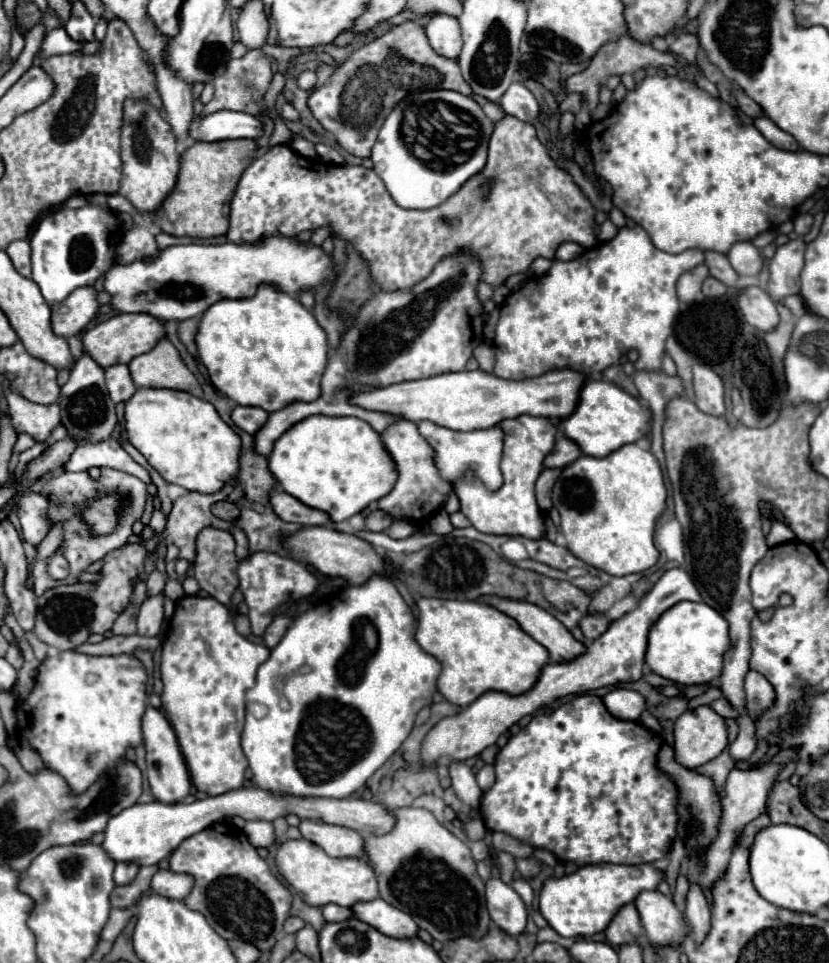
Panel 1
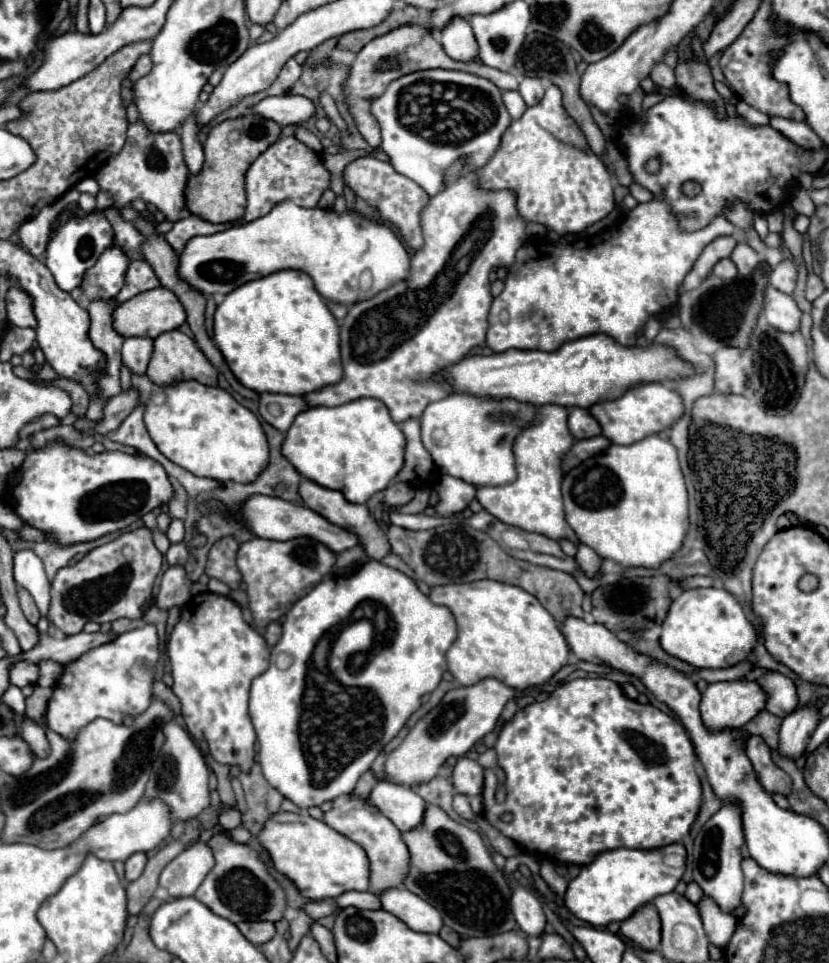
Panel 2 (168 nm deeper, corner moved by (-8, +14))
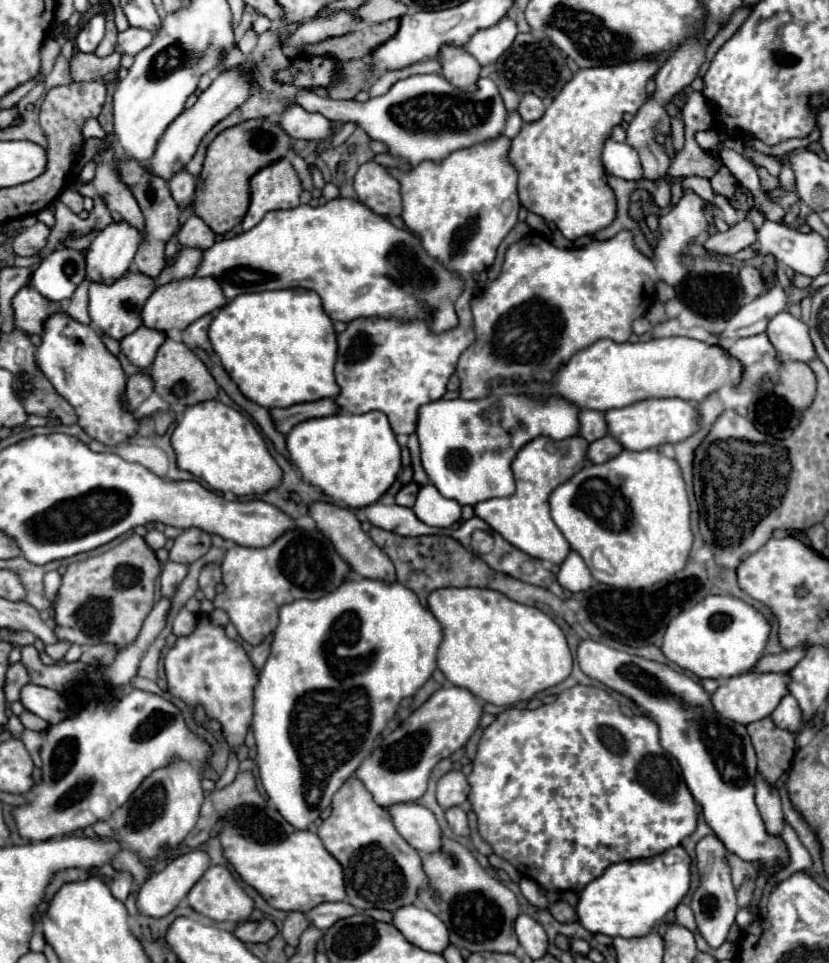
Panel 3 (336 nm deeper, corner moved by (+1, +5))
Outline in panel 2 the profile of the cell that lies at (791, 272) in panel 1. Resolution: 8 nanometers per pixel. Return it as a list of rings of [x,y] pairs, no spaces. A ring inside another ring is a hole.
[[[782,261],[780,265],[776,265],[770,273],[770,283],[774,285],[774,289],[786,293],[786,295],[794,295],[794,287],[796,287],[796,263],[794,261]]]

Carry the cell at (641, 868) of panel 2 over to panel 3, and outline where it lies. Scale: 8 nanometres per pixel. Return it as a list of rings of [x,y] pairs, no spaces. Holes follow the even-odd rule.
[[[675,846],[649,860],[611,864],[599,878],[589,882],[577,896],[577,920],[591,934],[635,938],[653,930],[669,910],[673,910],[689,890],[689,856]]]

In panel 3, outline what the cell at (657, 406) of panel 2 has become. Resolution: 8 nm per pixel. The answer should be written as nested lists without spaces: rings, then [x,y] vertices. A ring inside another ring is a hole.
[[[647,398],[625,408],[607,410],[605,422],[609,436],[613,436],[625,450],[647,450],[667,442],[677,444],[689,438],[689,434],[697,430],[697,412],[693,402],[685,402],[681,398]]]

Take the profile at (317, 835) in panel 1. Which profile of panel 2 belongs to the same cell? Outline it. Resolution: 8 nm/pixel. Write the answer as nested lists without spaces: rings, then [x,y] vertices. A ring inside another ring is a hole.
[[[366,771],[358,779],[352,793],[336,797],[332,801],[332,809],[324,813],[324,823],[330,825],[340,835],[352,839],[366,851],[366,857],[370,861],[370,891],[380,895],[386,889],[402,887],[402,877],[406,877],[406,869],[410,869],[410,851],[406,849],[406,843],[402,841],[402,833],[398,831],[398,827],[388,817],[384,817],[374,805],[370,805],[368,801],[370,789],[376,783],[378,783],[376,773]]]

